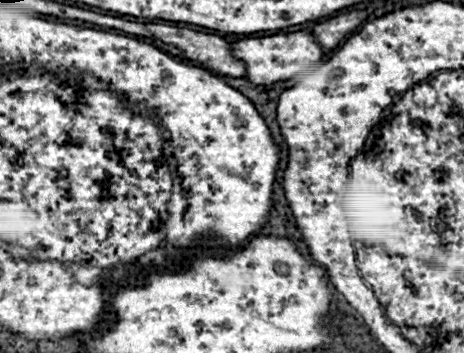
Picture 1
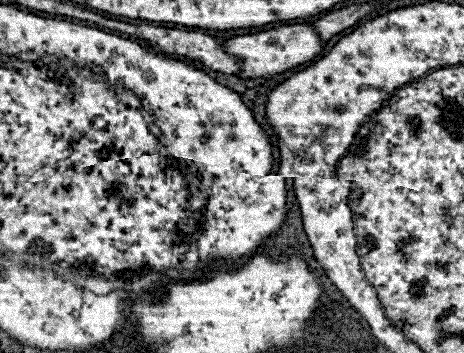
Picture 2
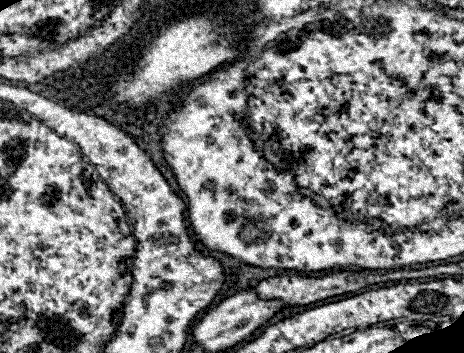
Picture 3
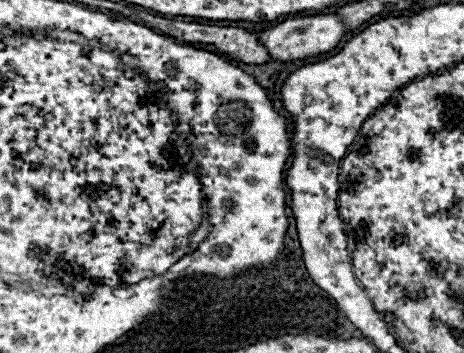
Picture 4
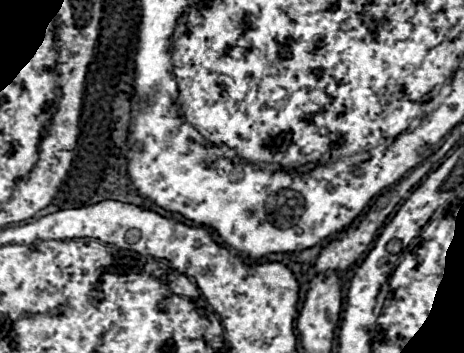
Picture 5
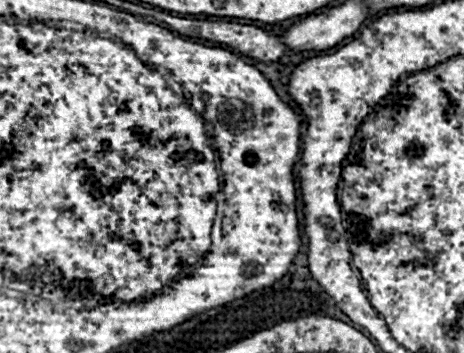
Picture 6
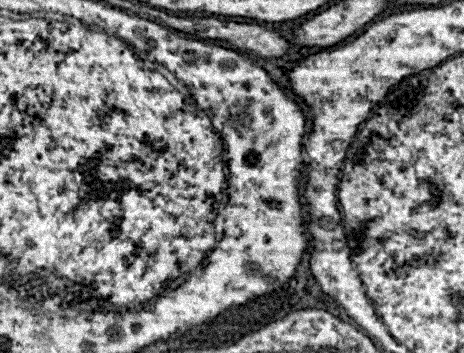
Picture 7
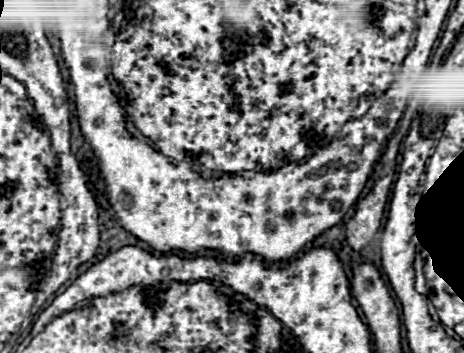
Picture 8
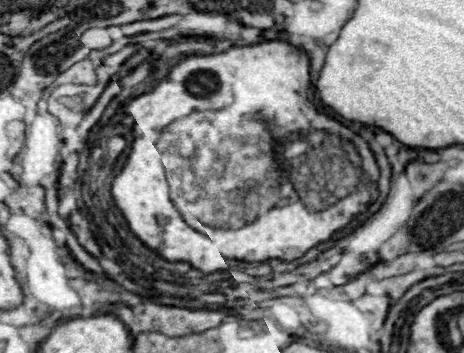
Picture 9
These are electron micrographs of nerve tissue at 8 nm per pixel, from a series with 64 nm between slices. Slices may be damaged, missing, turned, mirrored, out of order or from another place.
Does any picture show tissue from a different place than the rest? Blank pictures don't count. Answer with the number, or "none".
9

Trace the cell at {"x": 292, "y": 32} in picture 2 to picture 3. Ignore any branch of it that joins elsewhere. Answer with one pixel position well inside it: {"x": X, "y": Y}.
{"x": 229, "y": 321}

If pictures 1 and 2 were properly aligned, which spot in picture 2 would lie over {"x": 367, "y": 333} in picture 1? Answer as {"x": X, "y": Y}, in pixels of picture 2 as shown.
{"x": 368, "y": 331}

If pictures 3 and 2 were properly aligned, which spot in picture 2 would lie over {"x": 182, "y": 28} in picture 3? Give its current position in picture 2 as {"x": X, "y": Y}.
{"x": 216, "y": 330}

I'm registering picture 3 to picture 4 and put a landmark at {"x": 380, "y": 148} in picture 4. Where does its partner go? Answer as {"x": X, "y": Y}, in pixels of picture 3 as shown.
{"x": 109, "y": 270}

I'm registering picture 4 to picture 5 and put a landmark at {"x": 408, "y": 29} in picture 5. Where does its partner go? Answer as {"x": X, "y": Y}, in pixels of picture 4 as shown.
{"x": 19, "y": 86}

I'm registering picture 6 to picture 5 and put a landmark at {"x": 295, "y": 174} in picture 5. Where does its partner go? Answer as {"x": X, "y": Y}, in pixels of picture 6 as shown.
{"x": 200, "y": 122}

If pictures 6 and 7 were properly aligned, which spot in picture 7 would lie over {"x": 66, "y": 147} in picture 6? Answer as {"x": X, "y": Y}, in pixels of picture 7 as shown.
{"x": 66, "y": 147}

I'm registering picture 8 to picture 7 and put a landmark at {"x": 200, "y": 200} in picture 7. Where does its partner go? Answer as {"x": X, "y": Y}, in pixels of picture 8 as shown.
{"x": 211, "y": 143}

